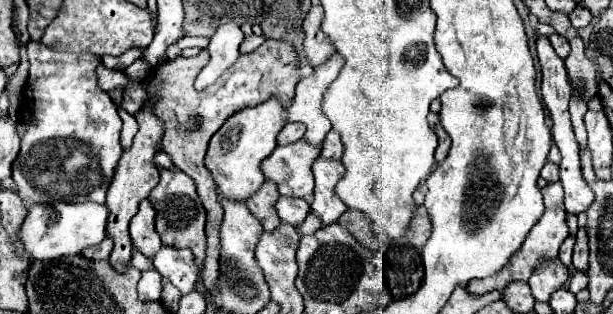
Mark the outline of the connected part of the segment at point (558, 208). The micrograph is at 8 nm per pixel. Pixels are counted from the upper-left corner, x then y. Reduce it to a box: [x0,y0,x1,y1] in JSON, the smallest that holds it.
[467,182,569,296]

